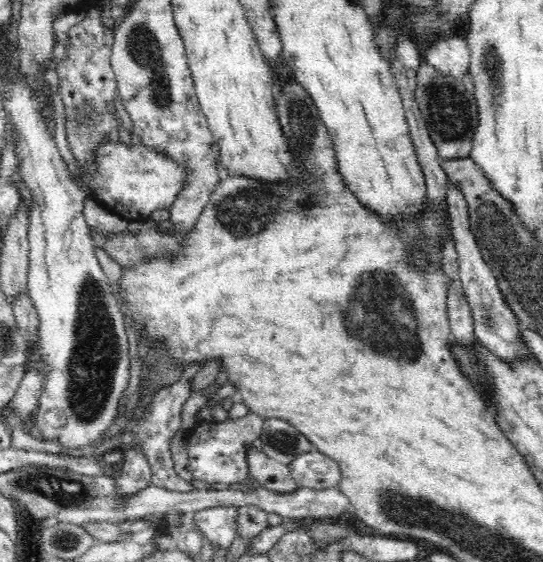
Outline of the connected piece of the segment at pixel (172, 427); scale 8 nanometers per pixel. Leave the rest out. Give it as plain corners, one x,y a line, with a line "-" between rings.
193,362
193,364
184,368
181,378
175,382
175,384
159,388
150,406
144,413
144,416
139,421
132,421
127,430
121,435
98,446
93,457
101,458
101,456
107,452
117,451
119,449
124,450
126,448
131,448
131,446
140,446
152,469
152,485
177,492
187,492
195,489
190,482
186,482
178,476
174,468
170,447
173,436
182,429
182,408
187,399
191,396
191,392
193,392
193,389
191,389
191,380
195,378
195,374
197,374
201,368
201,365
197,365
197,362

